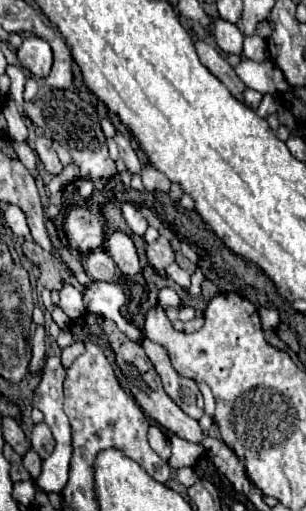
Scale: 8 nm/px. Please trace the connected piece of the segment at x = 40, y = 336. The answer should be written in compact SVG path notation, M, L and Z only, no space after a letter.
M37 328L33 342L31 342L29 372L31 374L43 374L43 368L45 368L45 330Z

